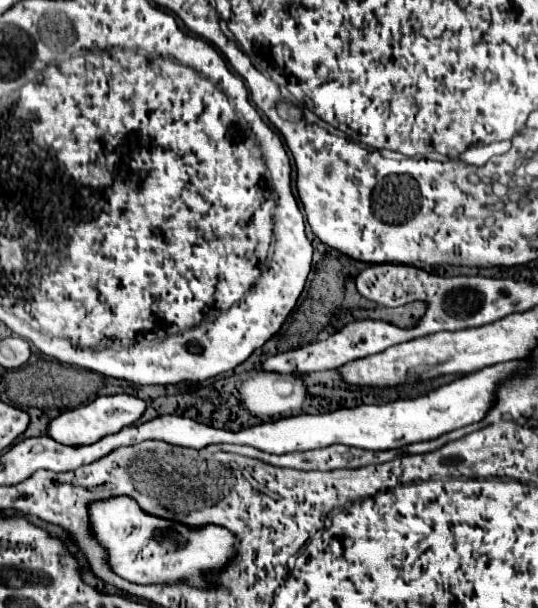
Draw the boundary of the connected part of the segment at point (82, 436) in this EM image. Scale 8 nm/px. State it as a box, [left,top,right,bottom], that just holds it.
[47,393,145,447]

